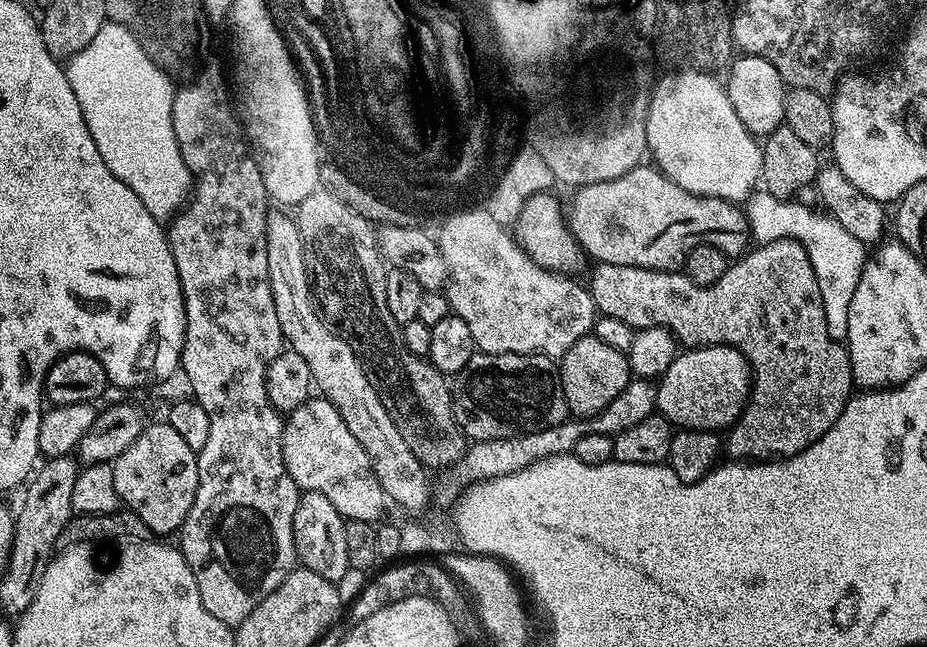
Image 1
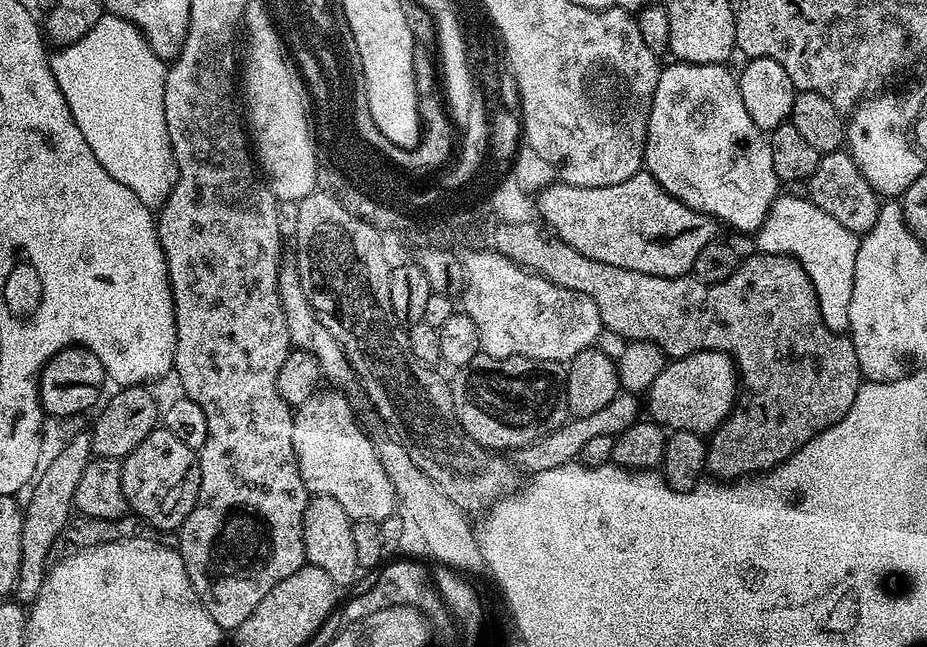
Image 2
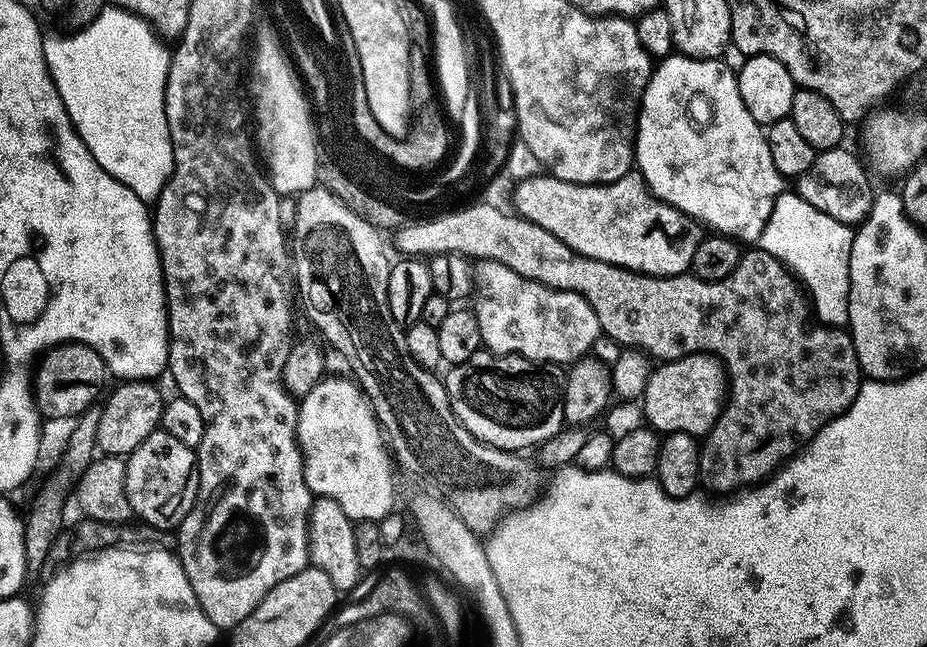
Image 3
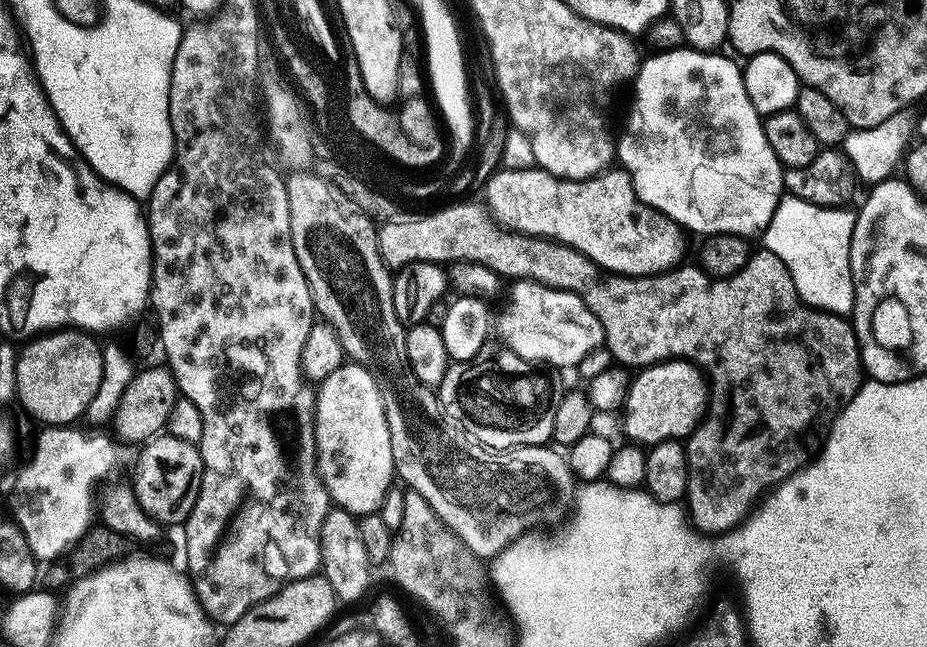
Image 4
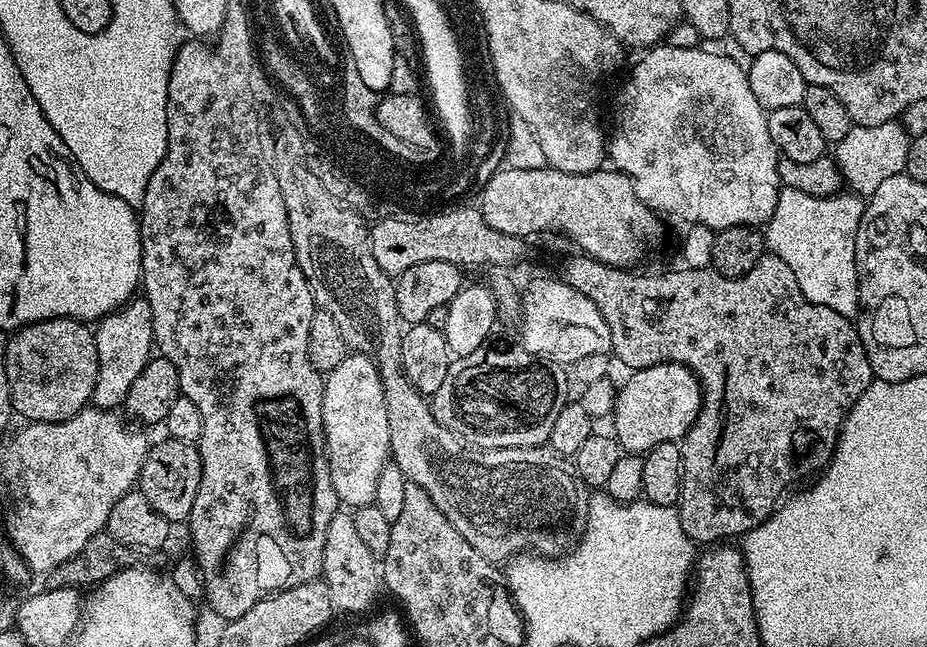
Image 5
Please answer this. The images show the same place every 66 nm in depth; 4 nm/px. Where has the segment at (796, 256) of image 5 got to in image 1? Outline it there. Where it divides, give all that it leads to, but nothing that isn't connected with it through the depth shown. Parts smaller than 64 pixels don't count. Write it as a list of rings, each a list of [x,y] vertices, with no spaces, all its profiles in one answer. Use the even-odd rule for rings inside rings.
[[[758,190],[748,197],[746,201],[746,211],[748,214],[748,227],[750,229],[751,235],[754,237],[755,243],[757,245],[769,244],[775,240],[785,239],[786,234],[790,234],[791,239],[796,240],[805,250],[806,254],[810,254],[810,262],[814,266],[814,274],[818,278],[818,290],[822,290],[822,306],[826,310],[826,326],[833,330],[844,330],[848,327],[848,319],[850,318],[850,298],[854,298],[854,290],[858,290],[858,282],[860,281],[860,275],[864,269],[866,263],[866,245],[854,238],[849,231],[844,230],[842,226],[832,218],[832,216],[825,214],[823,211],[815,212],[812,208],[807,208],[804,204],[792,204],[796,202],[789,202],[787,199],[781,198],[779,196],[772,195],[771,192],[767,190]]]

